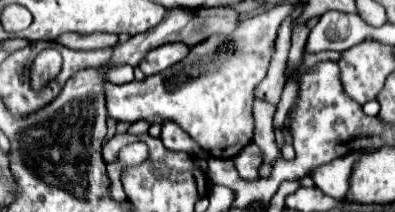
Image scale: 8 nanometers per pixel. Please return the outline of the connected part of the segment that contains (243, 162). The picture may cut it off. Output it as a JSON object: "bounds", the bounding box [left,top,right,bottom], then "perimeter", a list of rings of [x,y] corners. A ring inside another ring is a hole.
{"bounds":[232,142,262,182],"perimeter":[[[250,142],[238,156],[232,158],[238,174],[248,180],[248,182],[254,182],[254,180],[260,180],[260,174],[258,174],[258,168],[262,166],[262,150]]]}

